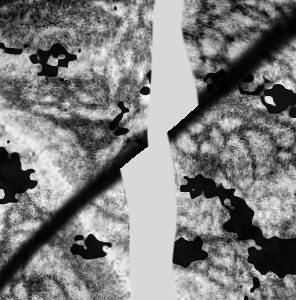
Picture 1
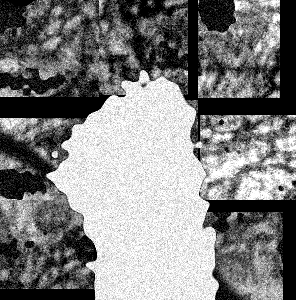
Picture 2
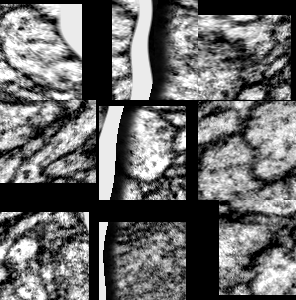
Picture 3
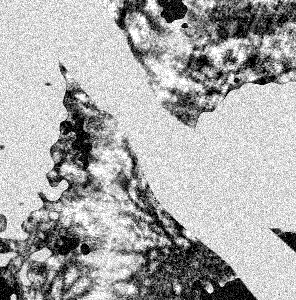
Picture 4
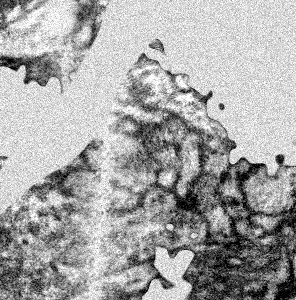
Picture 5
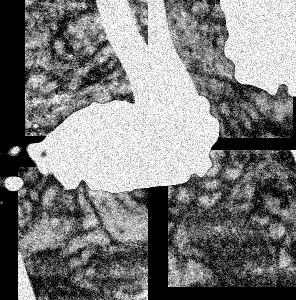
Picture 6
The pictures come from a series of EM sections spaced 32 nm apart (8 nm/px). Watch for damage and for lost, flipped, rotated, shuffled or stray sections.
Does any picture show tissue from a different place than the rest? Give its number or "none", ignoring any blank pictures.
3

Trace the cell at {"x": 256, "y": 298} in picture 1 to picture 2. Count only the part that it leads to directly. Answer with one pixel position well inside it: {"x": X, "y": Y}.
{"x": 50, "y": 274}

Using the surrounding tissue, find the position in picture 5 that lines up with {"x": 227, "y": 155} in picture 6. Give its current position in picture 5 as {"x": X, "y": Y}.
{"x": 237, "y": 190}

